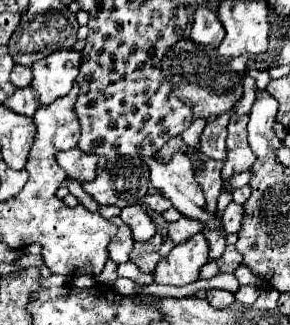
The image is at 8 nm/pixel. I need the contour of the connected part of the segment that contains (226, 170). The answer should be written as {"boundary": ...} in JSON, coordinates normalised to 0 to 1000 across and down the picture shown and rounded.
{"boundary":[[[821,351],[793,357],[786,431],[779,431],[786,492],[772,498],[772,517],[766,517],[772,591],[800,591],[800,572],[779,560],[779,554],[793,554],[800,535],[862,523],[862,511],[883,498],[883,480],[862,462],[855,431],[848,431],[848,382],[855,382],[855,357],[821,357]]]}

